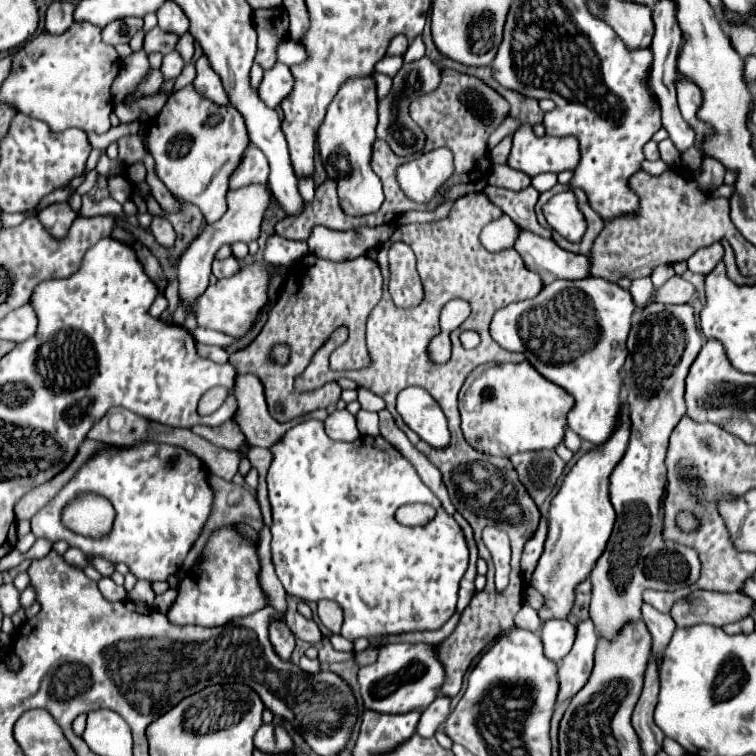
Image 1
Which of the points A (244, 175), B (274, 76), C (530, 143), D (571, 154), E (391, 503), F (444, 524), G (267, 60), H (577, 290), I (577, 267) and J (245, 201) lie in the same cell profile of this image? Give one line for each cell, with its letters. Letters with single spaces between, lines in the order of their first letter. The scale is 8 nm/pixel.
A
B
C D
E F
G
H
I
J

